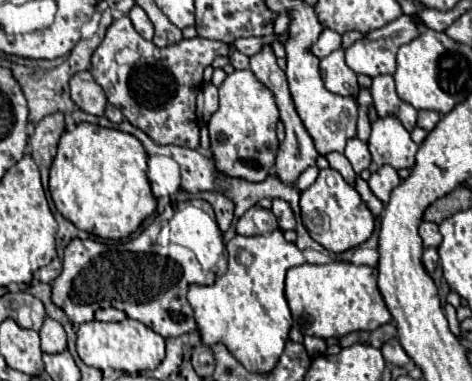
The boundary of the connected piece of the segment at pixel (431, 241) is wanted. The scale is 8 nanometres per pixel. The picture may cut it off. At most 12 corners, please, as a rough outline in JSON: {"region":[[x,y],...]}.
{"region":[[420,223],[424,247],[440,245],[440,231],[436,223]]}

